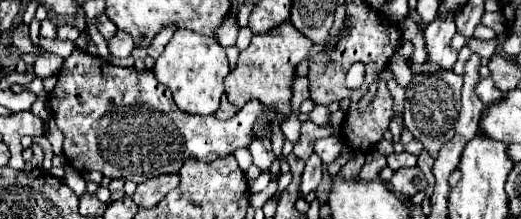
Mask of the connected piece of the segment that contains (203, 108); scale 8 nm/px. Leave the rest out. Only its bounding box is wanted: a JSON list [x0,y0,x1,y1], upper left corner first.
[154,29,228,115]

